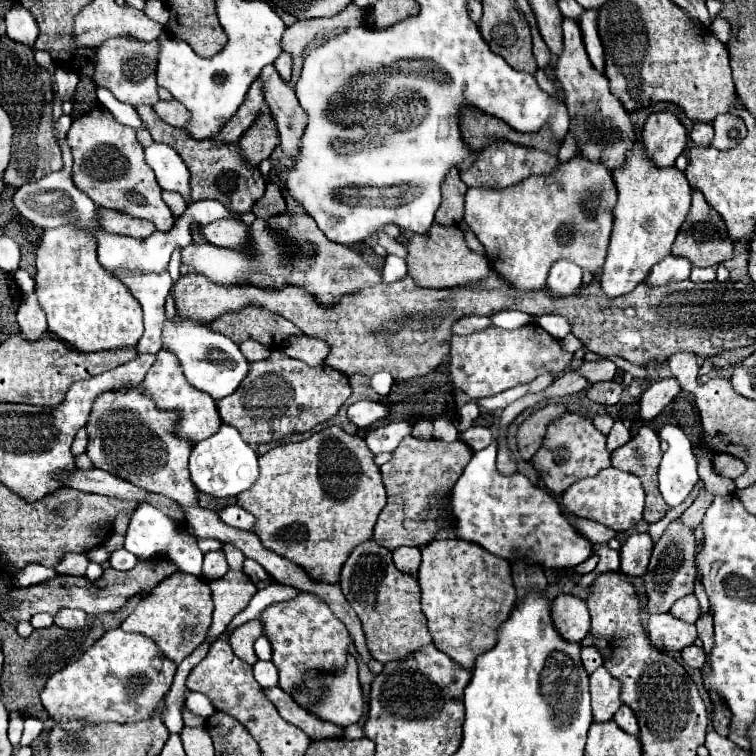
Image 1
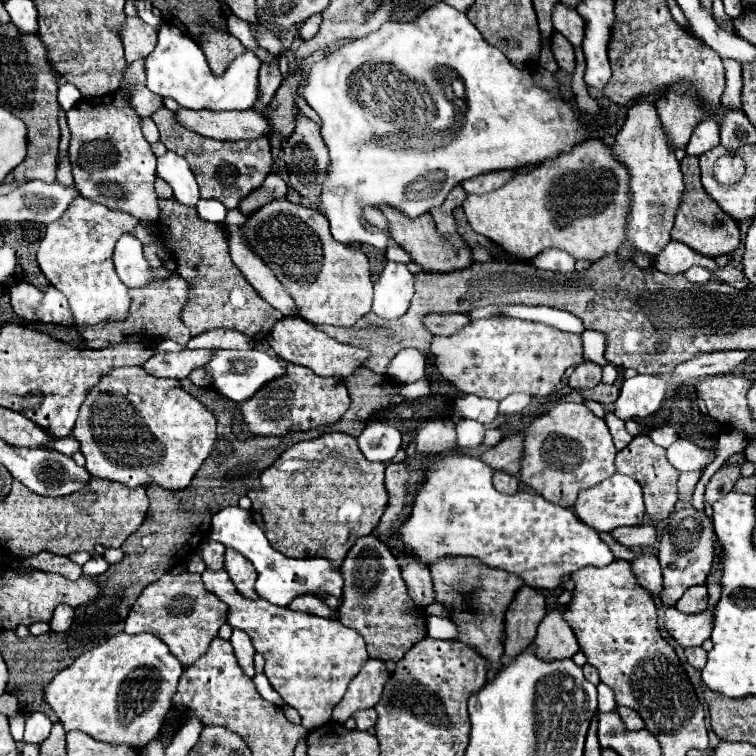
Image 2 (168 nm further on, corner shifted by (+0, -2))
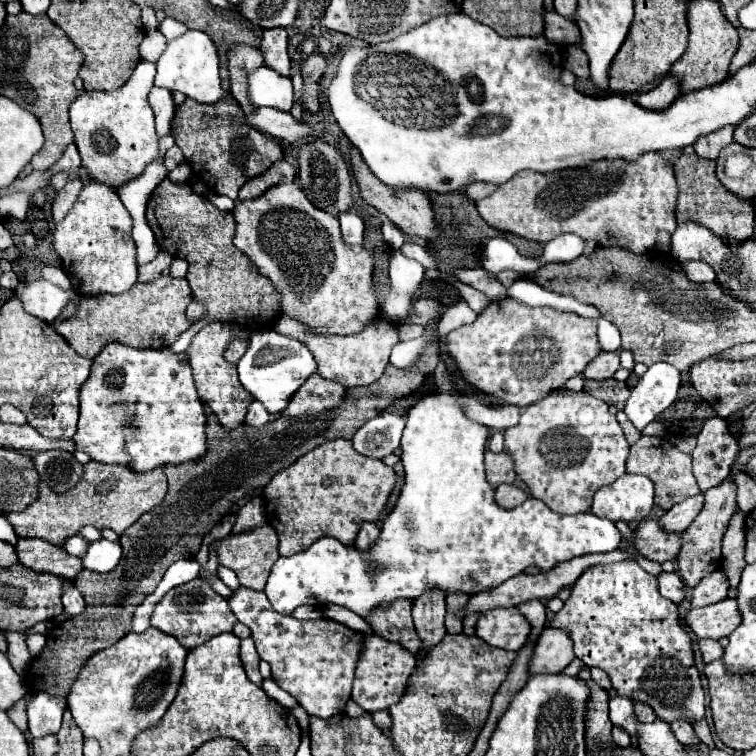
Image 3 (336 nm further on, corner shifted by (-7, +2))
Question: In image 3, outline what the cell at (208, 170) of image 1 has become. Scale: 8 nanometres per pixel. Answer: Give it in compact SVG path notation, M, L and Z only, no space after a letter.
M233 96L221 98L217 104L199 104L187 98L175 118L175 142L195 178L205 182L211 192L229 196L231 200L237 200L241 184L263 174L275 160L283 158L283 150L277 142L269 140L239 118L243 118L243 110Z

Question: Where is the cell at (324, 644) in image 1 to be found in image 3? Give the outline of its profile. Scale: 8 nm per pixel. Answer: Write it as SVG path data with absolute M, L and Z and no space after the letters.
M243 586L239 592L233 592L229 606L237 620L251 628L255 648L261 660L269 662L273 680L311 716L331 718L345 708L351 698L351 684L361 654L363 634L327 618L297 620L293 616L283 616L271 608L265 592Z

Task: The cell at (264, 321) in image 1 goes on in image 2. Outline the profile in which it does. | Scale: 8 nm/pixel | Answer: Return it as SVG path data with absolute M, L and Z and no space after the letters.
M174 198L170 200L160 200L160 220L156 222L156 232L162 238L174 238L178 240L176 248L174 248L174 260L178 264L176 272L190 282L192 290L190 290L190 302L184 306L182 312L182 320L184 324L190 328L190 334L202 334L206 330L216 330L216 328L228 328L228 330L238 330L242 332L248 340L252 342L262 342L268 338L268 334L272 332L274 324L280 322L284 316L272 308L242 276L242 272L232 264L230 256L228 256L228 240L224 240L224 228L220 224L212 224L212 222L204 222L198 218L196 208L190 206L182 206L180 202L176 202Z

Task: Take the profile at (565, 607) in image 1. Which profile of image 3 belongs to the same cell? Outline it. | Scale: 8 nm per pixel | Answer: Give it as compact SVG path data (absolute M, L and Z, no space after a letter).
M545 628L535 644L535 652L529 662L529 674L557 674L575 658L571 638L557 628Z

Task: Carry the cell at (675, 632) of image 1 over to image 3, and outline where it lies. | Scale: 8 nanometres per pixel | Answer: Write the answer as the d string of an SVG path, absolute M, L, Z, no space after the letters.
M725 598L717 604L693 608L685 622L699 638L723 638L729 636L741 624L741 612L735 598Z

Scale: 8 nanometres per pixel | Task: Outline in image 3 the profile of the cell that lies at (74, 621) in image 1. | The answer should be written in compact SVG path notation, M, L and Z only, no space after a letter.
M63 578L63 594L61 594L61 600L63 600L63 610L73 618L77 614L83 612L85 608L85 600L83 596L79 594L79 590L75 588L73 580L69 578Z

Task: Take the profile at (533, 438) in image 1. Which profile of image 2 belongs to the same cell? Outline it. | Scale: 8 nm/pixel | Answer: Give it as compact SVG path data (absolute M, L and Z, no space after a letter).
M518 432L518 434L504 438L494 448L486 450L482 454L482 460L488 462L488 466L494 470L506 470L506 472L518 476L522 452L524 452L524 434Z

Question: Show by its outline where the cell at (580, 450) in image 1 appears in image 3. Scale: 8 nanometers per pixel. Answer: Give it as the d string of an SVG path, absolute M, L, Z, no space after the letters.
M569 392L569 394L549 394L543 400L523 408L521 420L515 428L503 432L505 450L515 462L517 476L527 484L533 498L545 502L551 510L559 514L579 514L591 508L593 494L613 484L619 476L625 474L625 460L629 454L629 444L623 436L623 430L617 418L609 412L609 406L587 394L587 392Z

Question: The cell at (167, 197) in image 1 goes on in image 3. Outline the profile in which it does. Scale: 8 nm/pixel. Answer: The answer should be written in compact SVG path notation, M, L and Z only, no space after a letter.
M187 162L179 164L169 172L169 180L175 180L175 182L189 182L189 178L191 178L191 168L187 166Z

